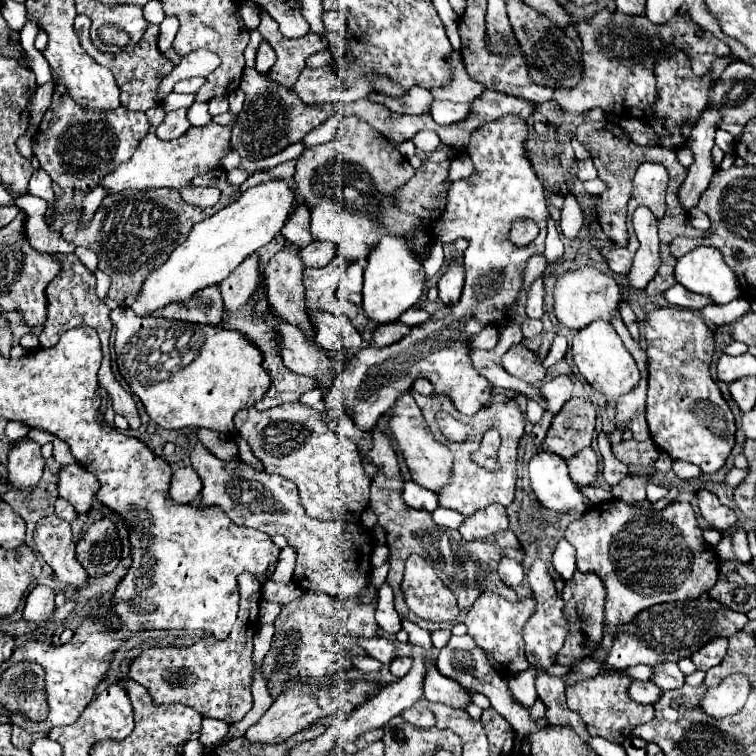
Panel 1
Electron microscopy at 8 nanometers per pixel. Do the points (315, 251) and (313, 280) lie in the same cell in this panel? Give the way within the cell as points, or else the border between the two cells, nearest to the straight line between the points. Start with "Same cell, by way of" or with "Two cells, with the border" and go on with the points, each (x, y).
Two cells, with the border (305, 268), (323, 268), (326, 264), (329, 264), (337, 255)

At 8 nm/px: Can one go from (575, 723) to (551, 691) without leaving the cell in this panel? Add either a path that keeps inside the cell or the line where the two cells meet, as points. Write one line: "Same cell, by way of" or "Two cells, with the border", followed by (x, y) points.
Same cell, by way of (559, 712)

